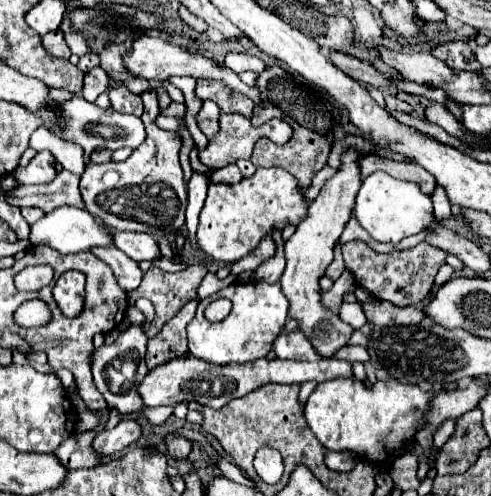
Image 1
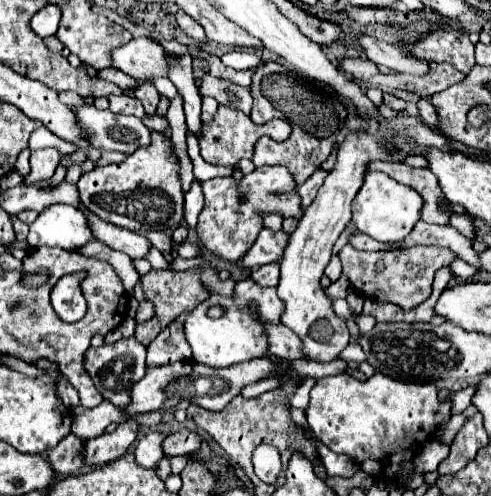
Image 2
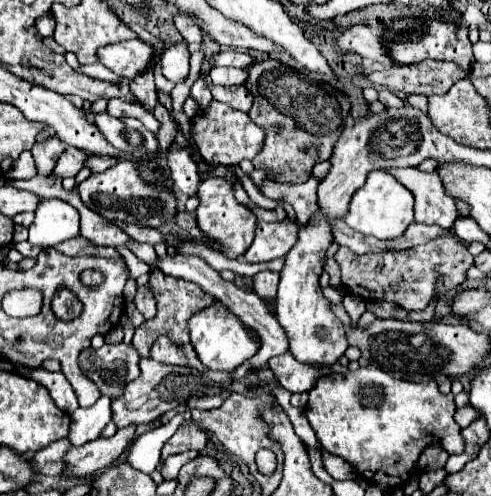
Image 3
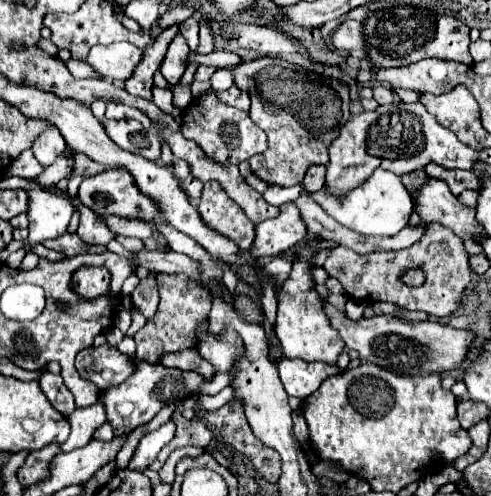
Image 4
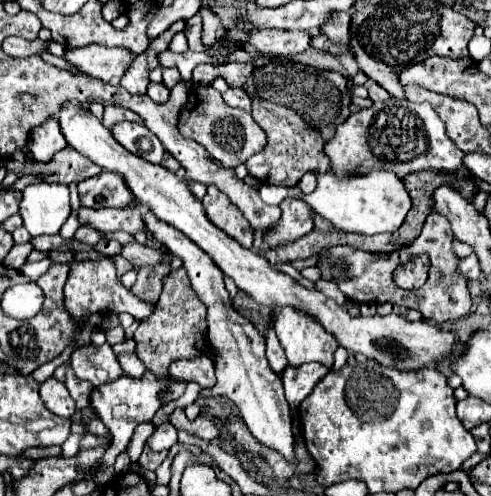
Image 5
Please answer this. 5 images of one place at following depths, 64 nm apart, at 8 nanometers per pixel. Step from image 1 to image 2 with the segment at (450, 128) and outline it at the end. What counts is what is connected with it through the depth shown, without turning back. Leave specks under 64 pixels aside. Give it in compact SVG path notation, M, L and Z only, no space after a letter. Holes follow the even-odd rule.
M422 98L422 100L416 102L416 106L418 106L418 112L420 112L422 120L424 120L426 124L430 124L430 126L436 126L436 122L438 122L438 114L436 114L432 102L430 102L428 98Z

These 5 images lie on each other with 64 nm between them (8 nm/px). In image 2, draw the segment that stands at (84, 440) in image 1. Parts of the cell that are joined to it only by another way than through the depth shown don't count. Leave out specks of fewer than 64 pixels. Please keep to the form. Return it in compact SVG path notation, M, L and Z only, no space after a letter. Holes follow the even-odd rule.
M68 434L54 448L44 450L44 458L50 462L54 474L68 478L78 476L84 470L84 464L80 460L80 446L82 442L74 434Z

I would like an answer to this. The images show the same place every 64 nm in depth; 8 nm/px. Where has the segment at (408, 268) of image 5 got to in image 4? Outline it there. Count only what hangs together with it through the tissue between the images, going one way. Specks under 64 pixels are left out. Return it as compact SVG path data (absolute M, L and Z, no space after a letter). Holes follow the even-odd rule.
M412 268L412 270L406 270L400 280L408 286L422 286L424 284L424 272L420 268Z

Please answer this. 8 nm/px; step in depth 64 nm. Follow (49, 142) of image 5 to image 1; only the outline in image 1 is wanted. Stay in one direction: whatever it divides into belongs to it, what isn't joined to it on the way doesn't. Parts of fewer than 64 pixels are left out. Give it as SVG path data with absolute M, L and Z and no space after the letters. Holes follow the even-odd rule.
M42 150L30 160L26 168L16 168L12 174L18 178L20 184L48 184L56 178L54 164L54 156L48 150Z

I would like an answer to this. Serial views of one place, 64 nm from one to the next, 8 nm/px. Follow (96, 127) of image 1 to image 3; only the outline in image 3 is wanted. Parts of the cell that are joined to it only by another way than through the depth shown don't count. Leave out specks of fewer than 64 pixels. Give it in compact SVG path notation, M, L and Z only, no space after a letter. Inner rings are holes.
M106 112L94 116L96 126L104 132L104 138L120 152L128 152L128 156L156 156L158 140L156 134L144 128L144 124L136 118L112 118Z

